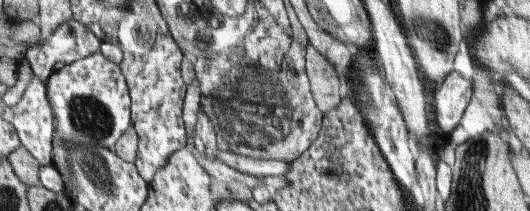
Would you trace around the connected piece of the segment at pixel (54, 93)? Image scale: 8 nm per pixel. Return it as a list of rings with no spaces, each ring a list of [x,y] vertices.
[[[101,52],[64,65],[47,78],[47,96],[51,109],[56,110],[55,128],[64,136],[65,145],[98,143],[114,151],[116,141],[130,128],[131,104],[128,87],[118,63]]]

